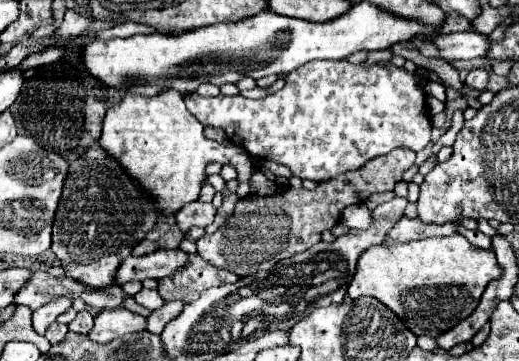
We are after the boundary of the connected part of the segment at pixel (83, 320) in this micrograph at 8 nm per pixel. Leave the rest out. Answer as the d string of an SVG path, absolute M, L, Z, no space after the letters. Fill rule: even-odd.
M82 310L82 312L78 312L76 320L74 320L68 328L74 330L74 332L80 332L80 334L88 334L90 328L92 328L92 322L94 322L94 316L92 316L90 312Z

